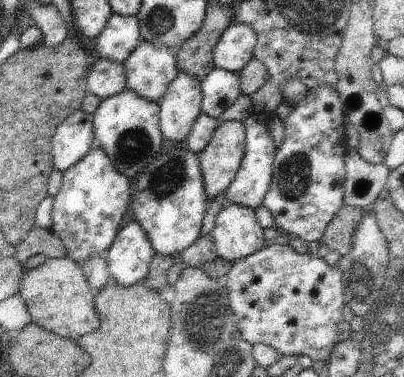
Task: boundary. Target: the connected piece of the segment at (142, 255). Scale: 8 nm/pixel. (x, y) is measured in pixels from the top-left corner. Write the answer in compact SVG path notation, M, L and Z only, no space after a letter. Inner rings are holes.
M134 221L124 226L105 255L112 281L124 287L144 281L155 254L140 224Z

